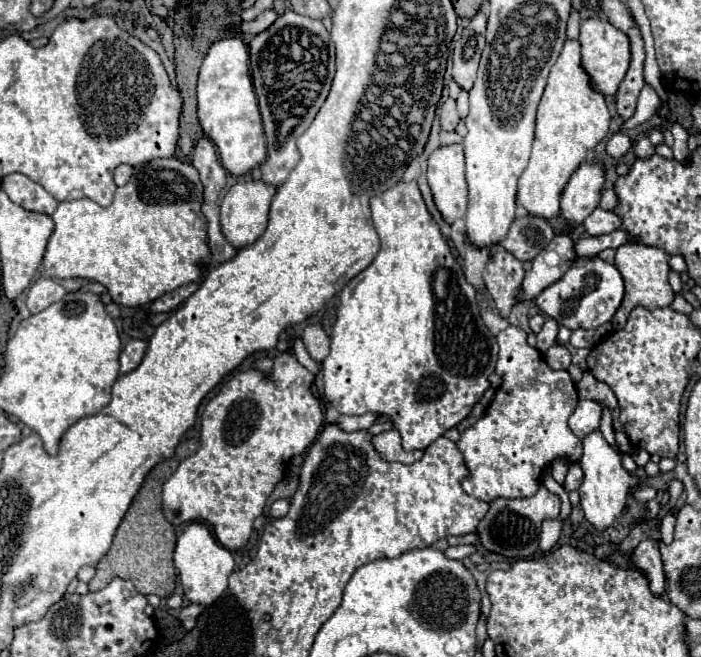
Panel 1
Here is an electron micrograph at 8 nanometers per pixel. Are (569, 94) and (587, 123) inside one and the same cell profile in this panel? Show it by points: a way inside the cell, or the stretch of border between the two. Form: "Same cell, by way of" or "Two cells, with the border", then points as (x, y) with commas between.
Same cell, by way of (583, 116)

